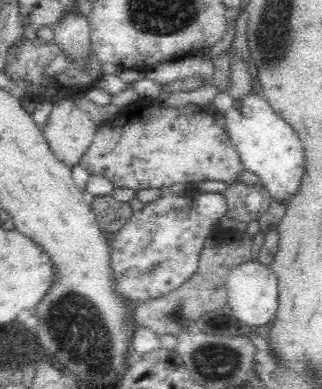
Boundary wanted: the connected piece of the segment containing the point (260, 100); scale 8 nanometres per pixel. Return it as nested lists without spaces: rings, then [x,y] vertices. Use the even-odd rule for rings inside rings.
[[[249,92],[235,99],[225,113],[226,129],[245,170],[255,173],[271,199],[288,204],[298,193],[305,173],[304,147],[297,132],[281,119],[262,95]]]

